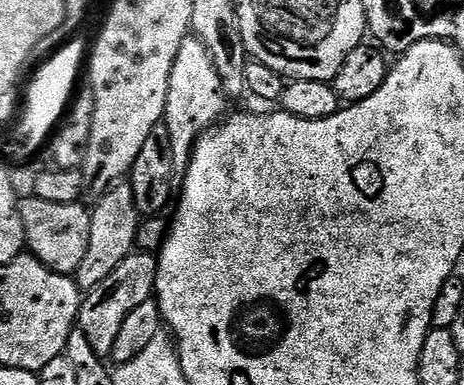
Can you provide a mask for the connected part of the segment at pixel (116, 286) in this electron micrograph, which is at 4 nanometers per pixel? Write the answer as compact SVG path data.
M137 251L119 261L119 266L104 281L99 281L81 300L81 312L77 315L79 329L87 337L91 349L102 357L112 356L123 321L143 301L154 298L157 289L157 255Z

